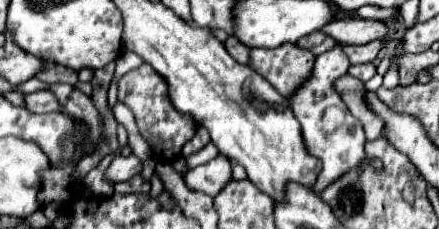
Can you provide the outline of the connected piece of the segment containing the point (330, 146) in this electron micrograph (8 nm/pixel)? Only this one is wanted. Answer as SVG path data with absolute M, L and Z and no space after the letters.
M337 46L331 52L321 54L315 60L311 76L307 80L303 80L303 84L295 90L295 94L287 96L287 106L291 108L291 112L295 114L295 118L301 124L307 152L311 156L319 158L319 162L321 162L317 180L311 186L311 190L317 194L323 192L327 186L331 186L335 180L339 180L339 176L347 174L349 168L361 168L363 164L367 164L375 170L383 170L381 160L369 158L365 154L367 138L365 138L363 126L359 124L359 120L355 120L355 116L351 116L351 112L347 112L343 98L335 92L335 80L341 78L343 74L347 74L349 66L351 64L349 64L347 56L341 52L341 46Z

